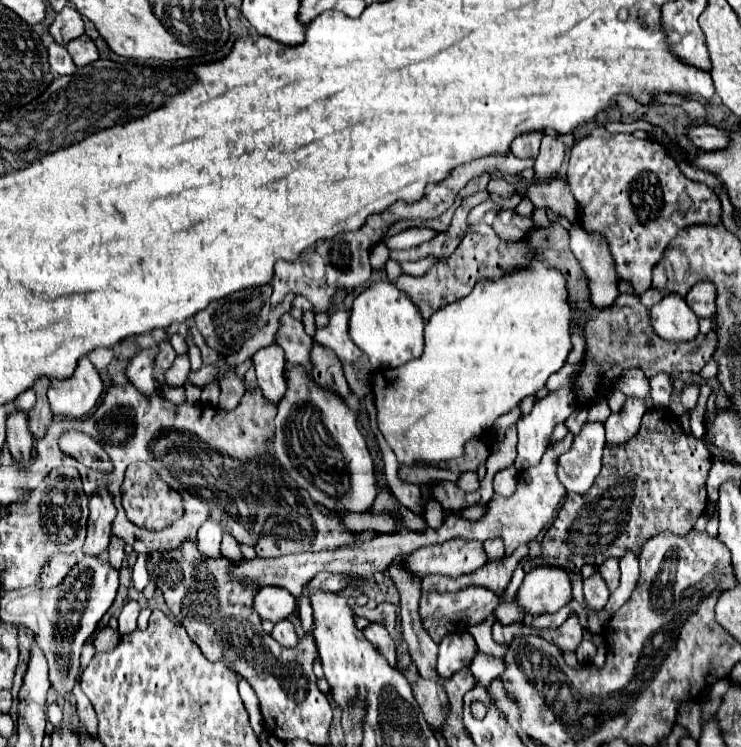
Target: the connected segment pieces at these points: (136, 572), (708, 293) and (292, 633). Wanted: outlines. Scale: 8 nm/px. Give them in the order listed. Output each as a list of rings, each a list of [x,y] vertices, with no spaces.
[[[138,554],[137,561],[132,567],[132,582],[138,591],[142,591],[151,580],[146,566],[147,558],[147,555]]]
[[[700,282],[692,286],[692,290],[686,296],[686,302],[698,318],[712,318],[712,314],[716,312],[716,286],[712,282]]]
[[[286,618],[286,620],[280,620],[274,630],[272,630],[272,638],[282,644],[282,646],[288,646],[288,648],[294,648],[298,644],[298,634],[296,634],[296,628],[294,624]]]

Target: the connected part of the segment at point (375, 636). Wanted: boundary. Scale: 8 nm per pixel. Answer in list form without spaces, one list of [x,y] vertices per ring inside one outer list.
[[[376,622],[368,624],[368,626],[364,628],[364,636],[366,636],[366,638],[372,642],[372,646],[388,660],[390,666],[396,664],[396,646],[394,646],[390,634],[386,632],[386,628],[384,628],[382,624],[376,624]]]

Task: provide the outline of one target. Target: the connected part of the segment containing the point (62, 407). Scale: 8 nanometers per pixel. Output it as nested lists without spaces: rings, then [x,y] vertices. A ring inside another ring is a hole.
[[[88,356],[80,358],[76,372],[70,378],[52,378],[52,388],[48,388],[48,402],[54,416],[82,418],[98,402],[102,394],[102,380]]]

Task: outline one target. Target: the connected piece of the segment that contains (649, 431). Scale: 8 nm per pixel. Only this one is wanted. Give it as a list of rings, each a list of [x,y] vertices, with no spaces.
[[[650,408],[646,410],[640,430],[626,444],[606,446],[602,458],[602,472],[586,494],[568,494],[556,520],[546,530],[542,538],[542,556],[524,564],[528,572],[534,566],[558,566],[580,572],[582,564],[600,566],[606,558],[620,558],[626,548],[640,552],[640,544],[644,544],[650,536],[656,536],[664,530],[670,530],[678,536],[686,534],[694,528],[698,516],[708,506],[706,496],[706,476],[712,466],[710,452],[704,446],[704,440],[694,438],[692,432],[686,432],[676,414],[668,408]]]

